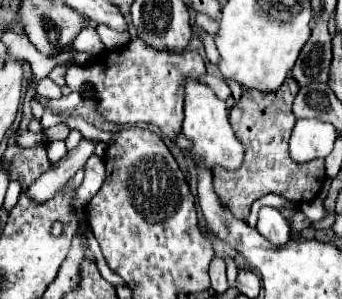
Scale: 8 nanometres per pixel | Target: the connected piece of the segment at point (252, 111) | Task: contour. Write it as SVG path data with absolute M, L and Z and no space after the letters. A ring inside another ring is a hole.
M287 76L287 82L279 90L273 92L259 92L259 90L245 90L239 102L229 110L229 122L235 130L235 136L245 144L245 162L237 172L215 170L213 174L213 188L219 196L221 204L231 210L231 214L239 220L247 220L251 204L263 198L269 192L281 194L287 200L297 204L311 202L319 194L323 180L325 180L325 166L323 160L311 162L295 162L289 156L289 136L295 124L295 116L291 112L291 104L299 84L293 76Z

